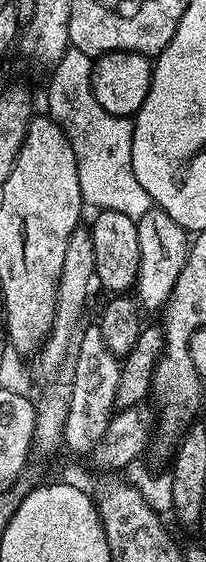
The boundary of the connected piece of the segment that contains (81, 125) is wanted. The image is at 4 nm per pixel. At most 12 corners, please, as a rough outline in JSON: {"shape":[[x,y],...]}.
{"shape":[[72,46],[46,103],[76,153],[87,208],[137,221],[152,210],[132,169],[134,124],[92,93]]}

